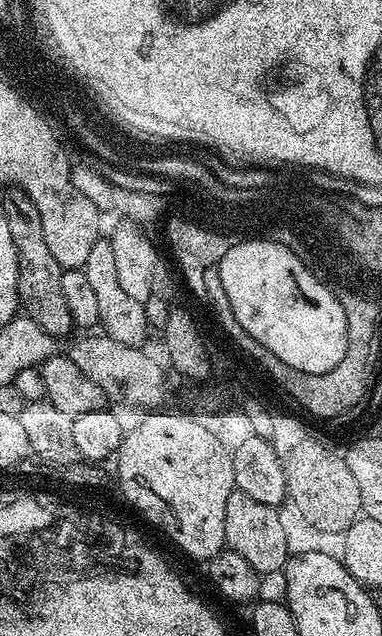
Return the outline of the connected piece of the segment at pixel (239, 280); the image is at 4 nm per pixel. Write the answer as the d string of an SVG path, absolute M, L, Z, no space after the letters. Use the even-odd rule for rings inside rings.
M263 237L249 238L231 248L219 261L218 268L225 296L229 296L233 316L237 316L237 324L241 324L241 328L249 332L253 340L273 352L273 356L306 374L324 374L341 364L347 351L345 312L331 287L290 248Z

